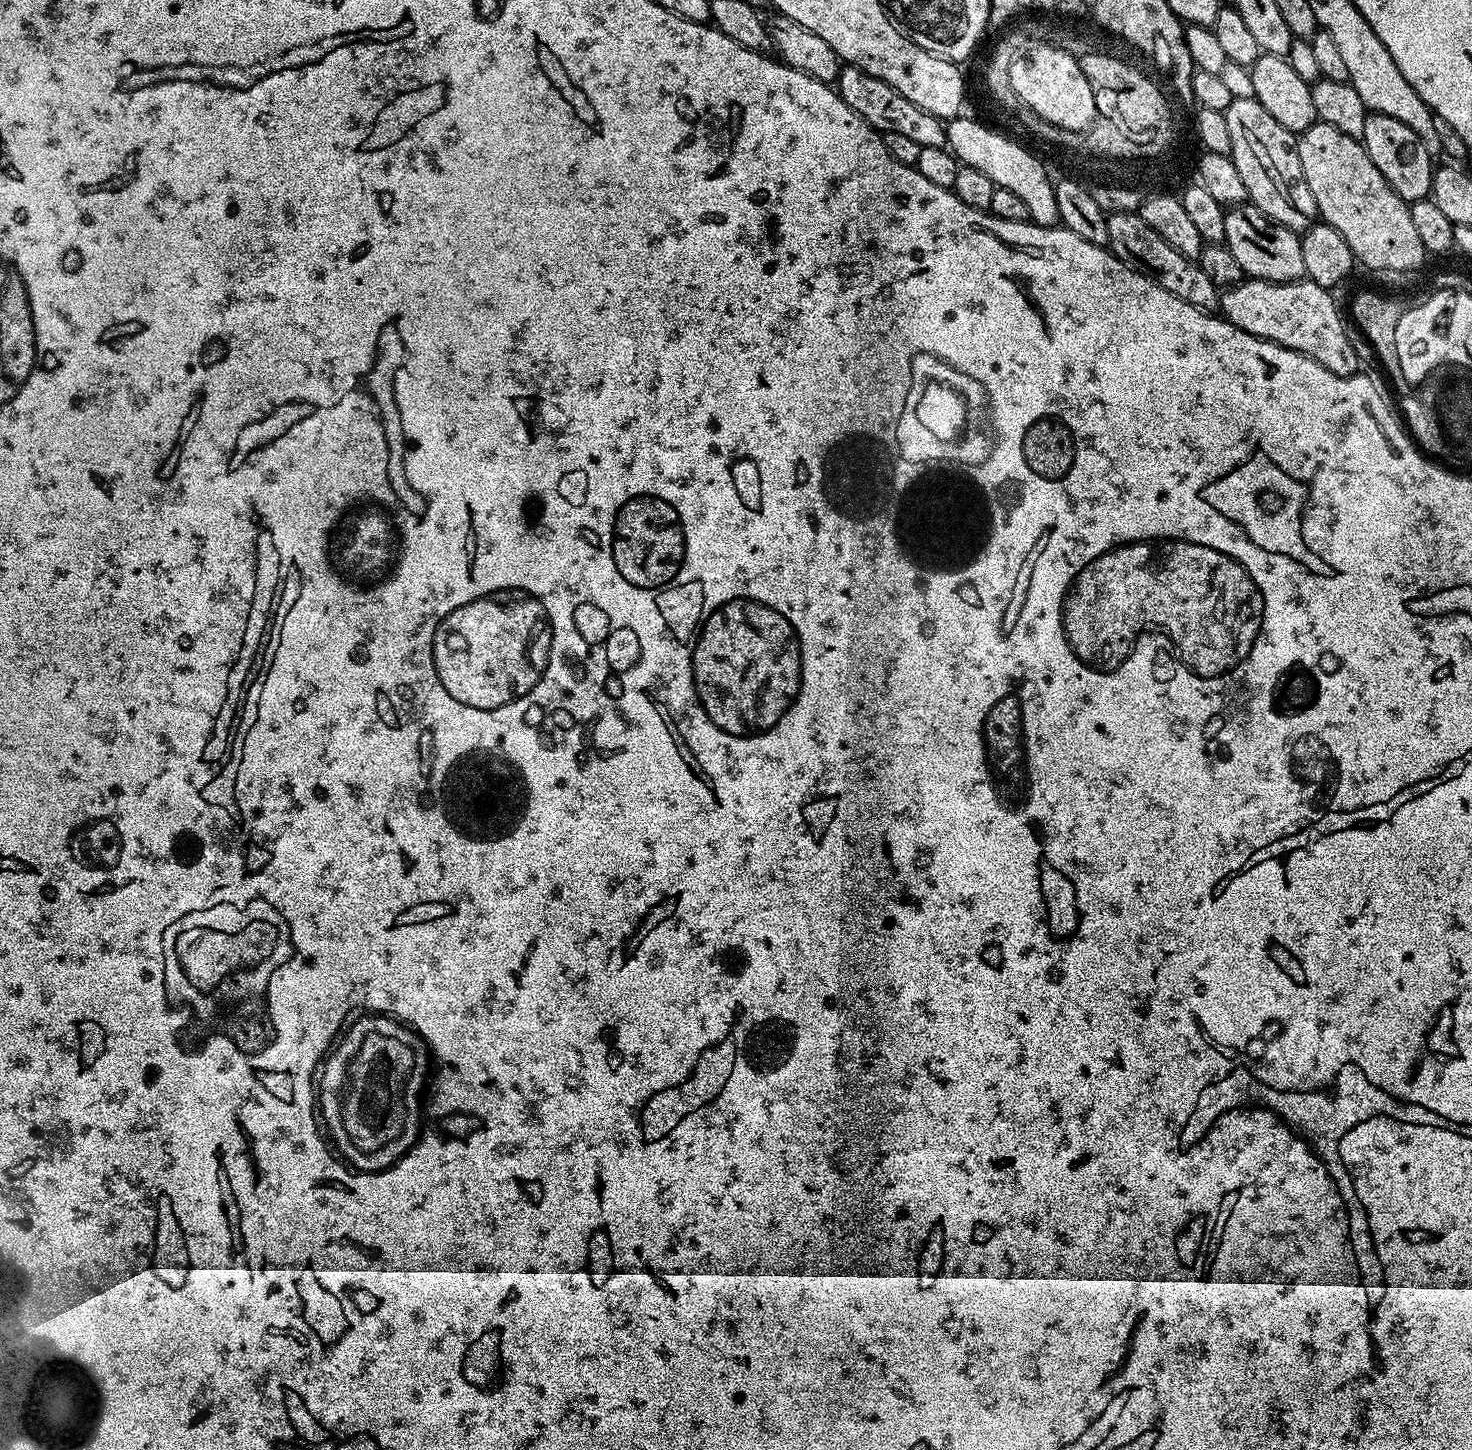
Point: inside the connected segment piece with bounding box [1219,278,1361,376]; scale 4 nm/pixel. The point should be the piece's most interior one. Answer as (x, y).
(1300, 315)

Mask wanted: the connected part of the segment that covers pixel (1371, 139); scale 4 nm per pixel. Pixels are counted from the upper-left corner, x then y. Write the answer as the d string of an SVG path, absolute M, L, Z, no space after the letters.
M1371 113L1366 118L1366 130L1362 137L1364 148L1370 154L1370 162L1382 170L1382 178L1390 182L1392 189L1406 201L1426 200L1432 195L1433 153L1424 139L1406 122L1398 122L1398 118L1390 118L1390 114Z

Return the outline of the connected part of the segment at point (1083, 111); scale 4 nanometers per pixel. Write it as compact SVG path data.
M1037 43L1015 55L1010 66L1010 81L1017 101L1024 103L1033 117L1070 132L1084 132L1097 119L1096 93L1079 68L1077 57L1055 44Z

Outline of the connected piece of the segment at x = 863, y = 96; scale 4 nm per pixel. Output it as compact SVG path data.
M844 64L834 87L840 93L842 102L846 102L846 106L850 106L850 110L854 110L854 114L861 116L875 132L902 134L905 138L918 142L920 148L945 147L945 121L914 106L914 102L910 102L910 98L902 98L902 94L898 94L898 90L894 90L894 86L886 86L886 82L882 82L882 78L874 78L853 64Z

